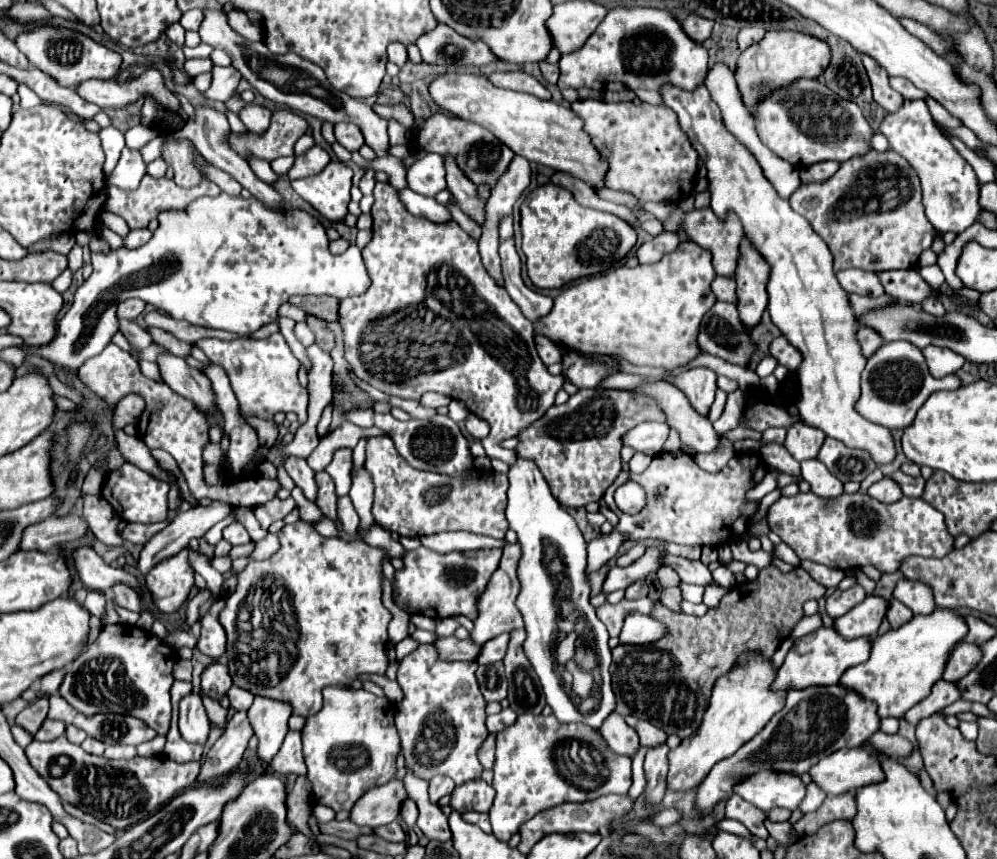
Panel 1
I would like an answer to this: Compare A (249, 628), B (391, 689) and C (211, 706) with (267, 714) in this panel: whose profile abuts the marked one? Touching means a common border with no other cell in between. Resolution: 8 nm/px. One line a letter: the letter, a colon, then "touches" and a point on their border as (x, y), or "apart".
A: touches (277, 699)
B: apart
C: apart

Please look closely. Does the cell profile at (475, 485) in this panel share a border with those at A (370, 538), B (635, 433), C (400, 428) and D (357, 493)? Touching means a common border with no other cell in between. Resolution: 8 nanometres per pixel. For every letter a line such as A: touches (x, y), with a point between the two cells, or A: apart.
A: touches (383, 527)
B: apart
C: touches (423, 469)
D: touches (373, 492)

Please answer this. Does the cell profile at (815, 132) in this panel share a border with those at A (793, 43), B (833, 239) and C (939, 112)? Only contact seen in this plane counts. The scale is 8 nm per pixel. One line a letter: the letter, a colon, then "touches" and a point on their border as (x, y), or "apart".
A: touches (783, 86)
B: touches (855, 155)
C: apart

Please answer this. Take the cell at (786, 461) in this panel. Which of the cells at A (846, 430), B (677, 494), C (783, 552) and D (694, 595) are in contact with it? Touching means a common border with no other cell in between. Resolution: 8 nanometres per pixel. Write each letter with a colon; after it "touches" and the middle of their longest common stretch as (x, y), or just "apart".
A: apart
B: touches (762, 458)
C: apart
D: apart

